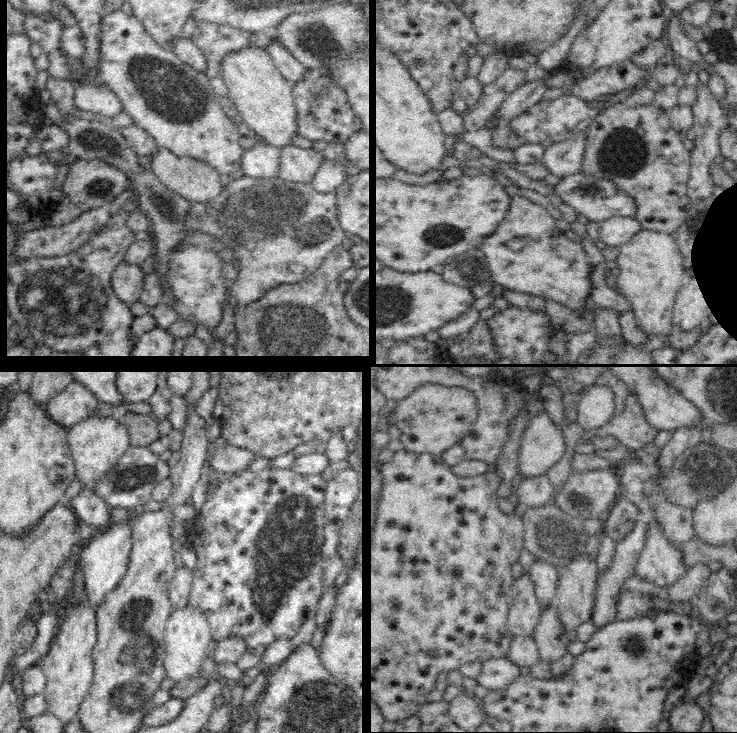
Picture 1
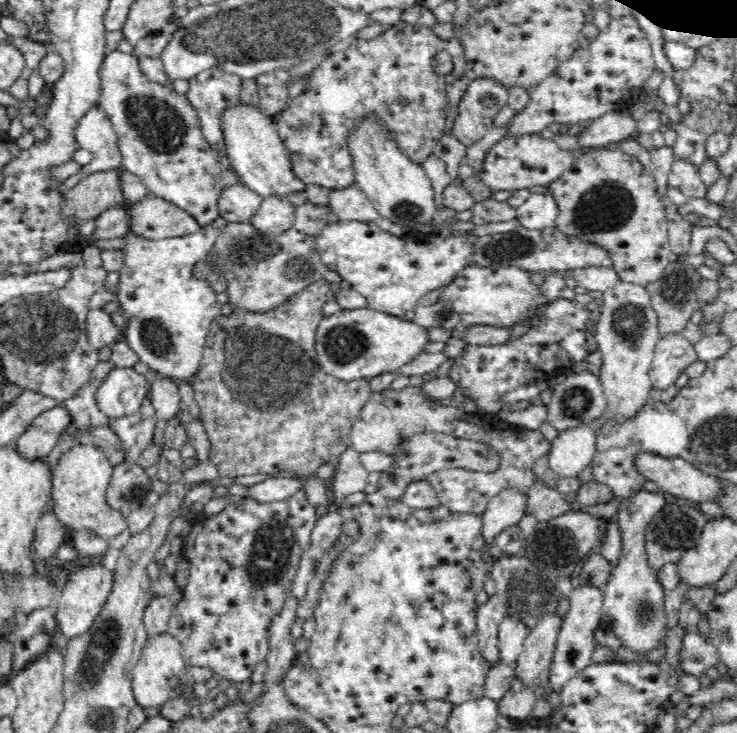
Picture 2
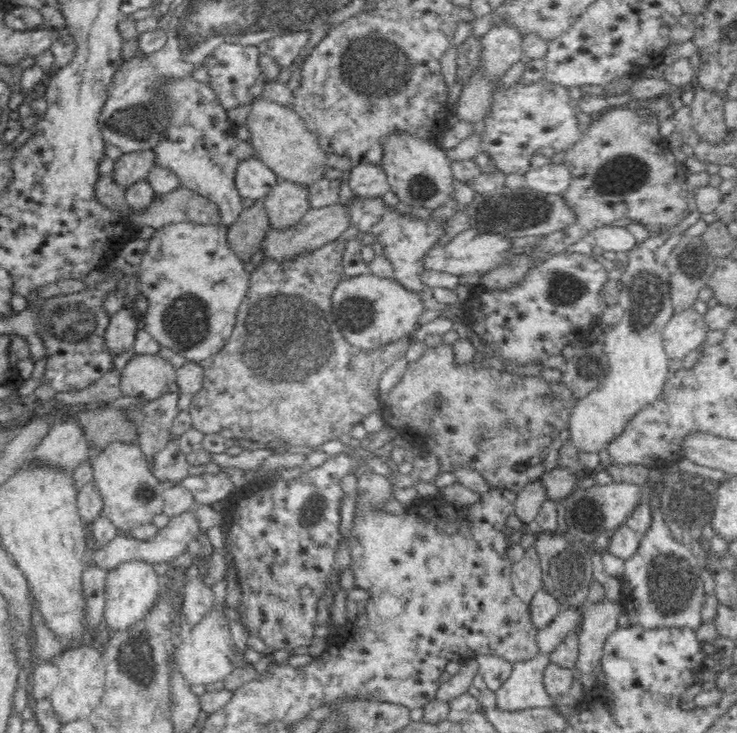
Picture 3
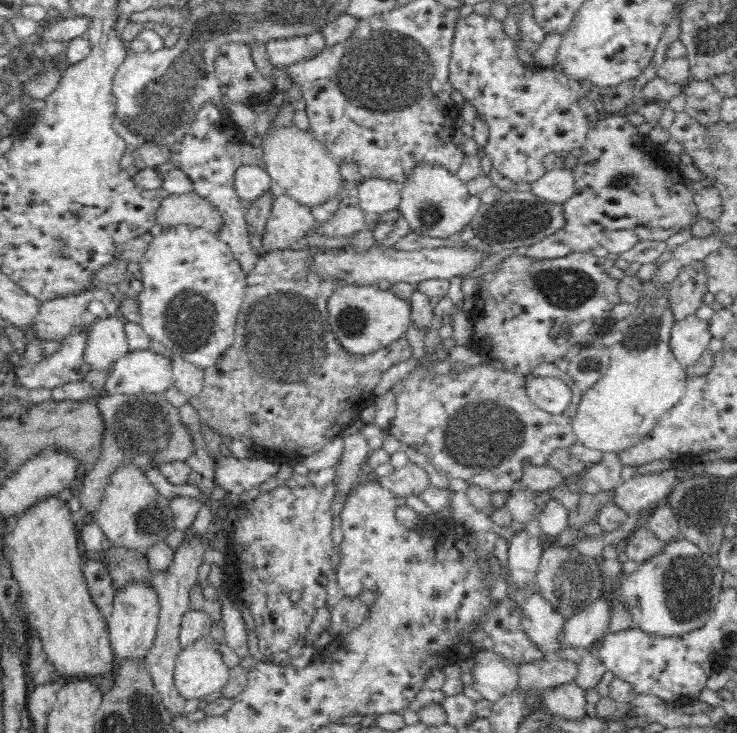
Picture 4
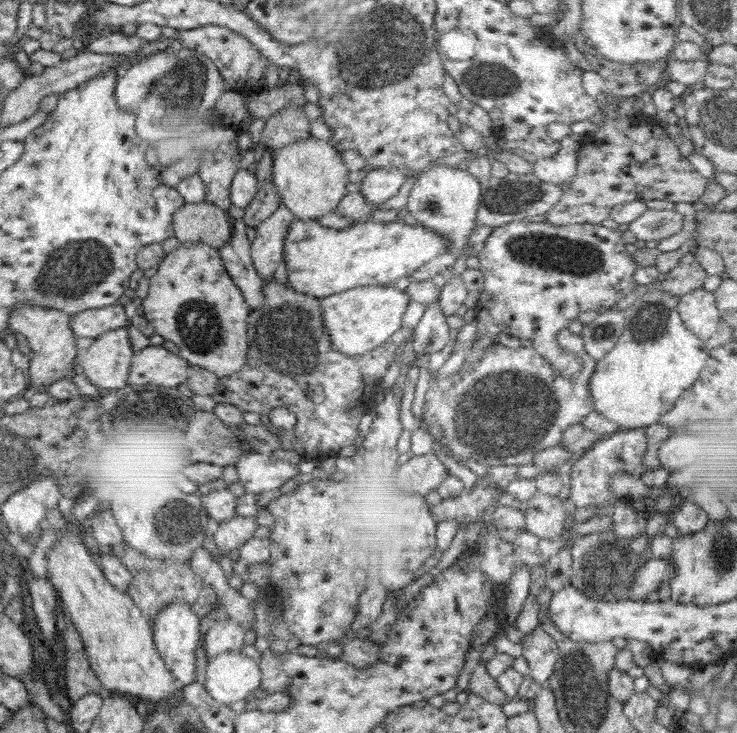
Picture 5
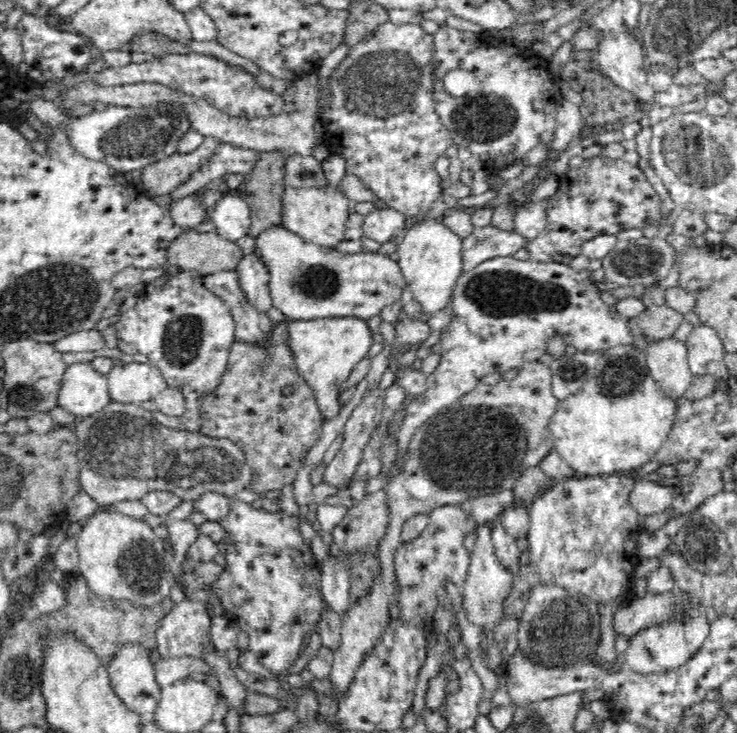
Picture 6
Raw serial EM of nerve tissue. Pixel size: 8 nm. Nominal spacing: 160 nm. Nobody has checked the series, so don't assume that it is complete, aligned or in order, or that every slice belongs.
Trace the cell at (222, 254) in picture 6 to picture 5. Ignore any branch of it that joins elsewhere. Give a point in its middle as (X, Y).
(196, 223)

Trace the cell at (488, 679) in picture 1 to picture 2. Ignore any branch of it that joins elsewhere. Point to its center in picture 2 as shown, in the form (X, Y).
(473, 723)

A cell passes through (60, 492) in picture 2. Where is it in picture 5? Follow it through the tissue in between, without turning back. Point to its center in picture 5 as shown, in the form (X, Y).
(157, 520)

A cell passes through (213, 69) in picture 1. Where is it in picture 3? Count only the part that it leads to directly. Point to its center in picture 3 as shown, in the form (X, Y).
(235, 76)

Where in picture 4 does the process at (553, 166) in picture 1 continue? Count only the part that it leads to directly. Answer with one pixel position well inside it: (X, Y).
(557, 186)

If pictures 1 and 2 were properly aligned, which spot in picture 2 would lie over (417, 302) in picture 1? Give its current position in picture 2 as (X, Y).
(389, 339)

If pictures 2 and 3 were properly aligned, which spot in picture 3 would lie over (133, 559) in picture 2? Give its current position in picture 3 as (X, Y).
(168, 531)

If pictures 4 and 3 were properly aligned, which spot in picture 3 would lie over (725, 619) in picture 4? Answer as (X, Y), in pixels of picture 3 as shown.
(712, 625)

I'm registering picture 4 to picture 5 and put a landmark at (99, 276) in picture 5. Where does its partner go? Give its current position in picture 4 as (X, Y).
(87, 272)

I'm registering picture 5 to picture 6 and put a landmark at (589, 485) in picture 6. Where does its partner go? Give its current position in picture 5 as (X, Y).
(628, 443)

